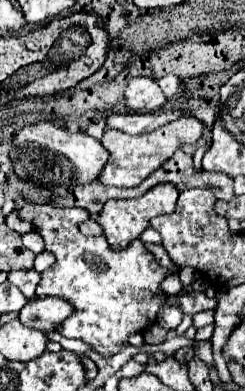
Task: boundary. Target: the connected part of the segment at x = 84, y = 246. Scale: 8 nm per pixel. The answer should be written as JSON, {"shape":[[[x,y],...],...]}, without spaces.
{"shape":[[[28,203],[18,216],[32,223],[44,240],[45,250],[56,256],[54,266],[42,272],[36,296],[58,296],[76,308],[74,318],[60,324],[58,332],[62,336],[82,340],[102,358],[110,358],[128,346],[130,334],[144,332],[154,324],[168,302],[168,294],[160,284],[172,270],[160,266],[140,240],[134,240],[126,250],[112,250],[104,236],[88,238],[80,234],[78,224],[88,218],[88,212],[78,207]]]}

